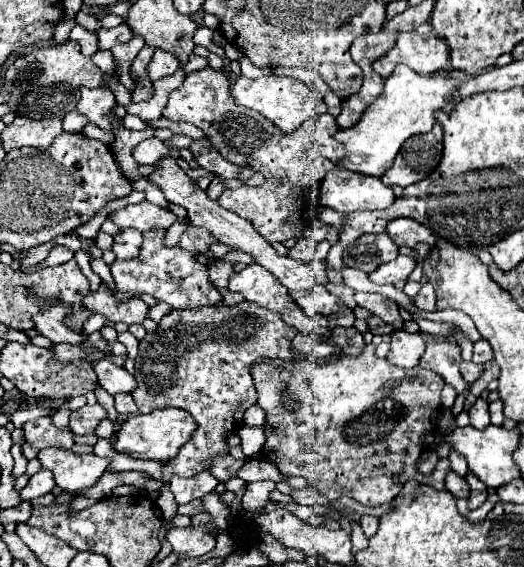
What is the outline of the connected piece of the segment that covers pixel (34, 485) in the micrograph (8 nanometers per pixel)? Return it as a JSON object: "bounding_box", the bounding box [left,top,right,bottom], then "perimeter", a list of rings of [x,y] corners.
{"bounding_box":[20,470,56,500],"perimeter":[[[40,470],[38,474],[34,474],[34,476],[30,478],[30,482],[22,488],[20,494],[22,494],[24,500],[32,500],[32,498],[38,498],[38,496],[44,496],[44,494],[52,492],[54,486],[56,486],[56,484],[54,484],[52,472]]]}

